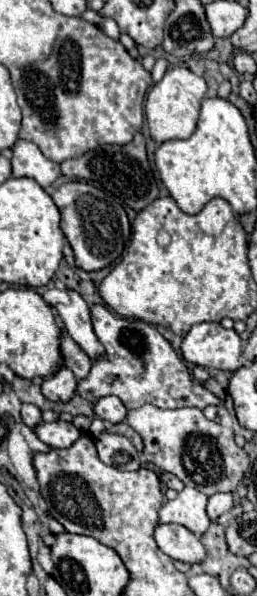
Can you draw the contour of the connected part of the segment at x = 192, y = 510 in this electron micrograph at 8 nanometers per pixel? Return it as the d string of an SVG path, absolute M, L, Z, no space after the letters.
M184 488L174 500L168 500L162 506L160 522L180 524L186 526L192 534L202 536L210 526L210 518L206 514L206 500L208 496L204 496L196 488Z

